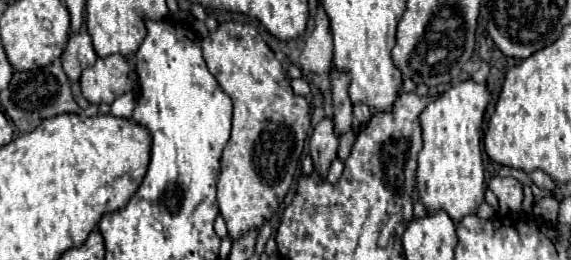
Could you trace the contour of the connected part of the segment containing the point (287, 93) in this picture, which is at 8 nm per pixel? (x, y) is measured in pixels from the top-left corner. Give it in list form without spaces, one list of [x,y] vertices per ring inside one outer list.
[[[226,21],[220,23],[212,33],[200,41],[204,61],[210,73],[216,77],[224,93],[234,103],[234,117],[232,117],[232,137],[222,153],[220,163],[220,177],[218,177],[218,205],[220,215],[226,221],[228,235],[232,239],[240,237],[248,229],[260,227],[266,219],[270,219],[280,203],[284,201],[292,177],[298,169],[298,159],[304,149],[304,141],[310,129],[310,105],[304,97],[294,95],[290,81],[286,79],[286,71],[282,63],[276,59],[272,49],[266,45],[258,29],[246,21]]]

